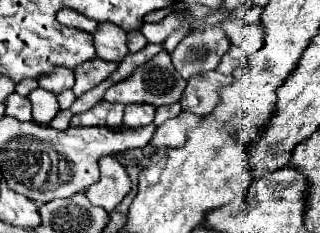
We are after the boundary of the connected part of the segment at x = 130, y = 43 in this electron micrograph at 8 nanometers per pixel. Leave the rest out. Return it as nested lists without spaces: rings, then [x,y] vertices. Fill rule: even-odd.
[[[127,32],[127,48],[129,52],[139,52],[147,44],[145,36],[141,32]]]

